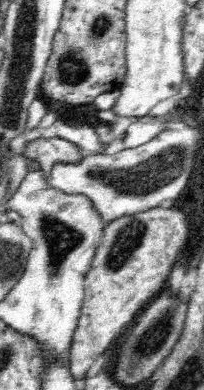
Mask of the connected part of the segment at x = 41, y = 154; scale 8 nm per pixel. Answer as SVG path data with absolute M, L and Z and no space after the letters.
M57 138L57 140L33 140L27 144L23 154L27 156L27 162L31 162L33 158L39 160L39 166L41 166L41 172L45 174L45 180L49 178L49 172L57 160L73 164L73 162L79 162L83 158L77 154L73 142L61 140L61 138Z

